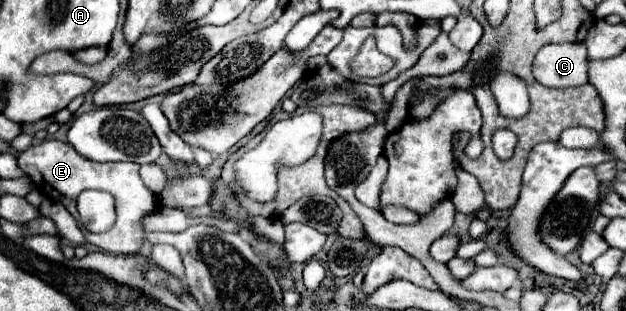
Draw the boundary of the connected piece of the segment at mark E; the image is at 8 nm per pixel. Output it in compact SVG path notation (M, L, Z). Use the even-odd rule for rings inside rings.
M42 141L38 145L32 145L32 149L26 149L24 153L18 155L18 167L32 179L36 189L52 201L60 201L66 205L66 209L72 213L72 217L80 223L80 215L76 211L76 197L86 191L86 189L100 189L108 191L116 197L118 203L118 219L116 225L106 231L106 233L90 233L84 229L86 239L96 245L102 251L108 253L122 253L122 255L132 255L138 253L140 245L146 239L146 233L142 229L142 219L148 213L154 213L158 209L158 199L156 195L142 183L138 175L138 165L136 163L96 163L88 161L80 155L76 155L74 147L62 141Z

